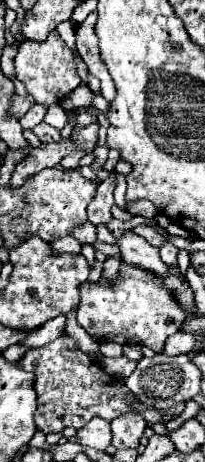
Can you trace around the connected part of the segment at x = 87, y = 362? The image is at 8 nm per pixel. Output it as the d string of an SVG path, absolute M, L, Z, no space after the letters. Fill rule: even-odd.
M61 335L45 347L29 349L19 363L25 371L37 375L35 391L39 407L35 411L35 425L37 431L43 431L45 435L61 433L65 427L81 429L93 417L113 421L127 413L139 413L149 425L155 425L161 423L163 415L177 417L185 409L185 403L177 403L167 411L161 411L157 407L145 407L145 411L137 411L135 403L139 403L139 399L127 389L127 385L123 381L117 381L115 377L109 377L89 355L79 349L75 339L71 339L69 335Z

